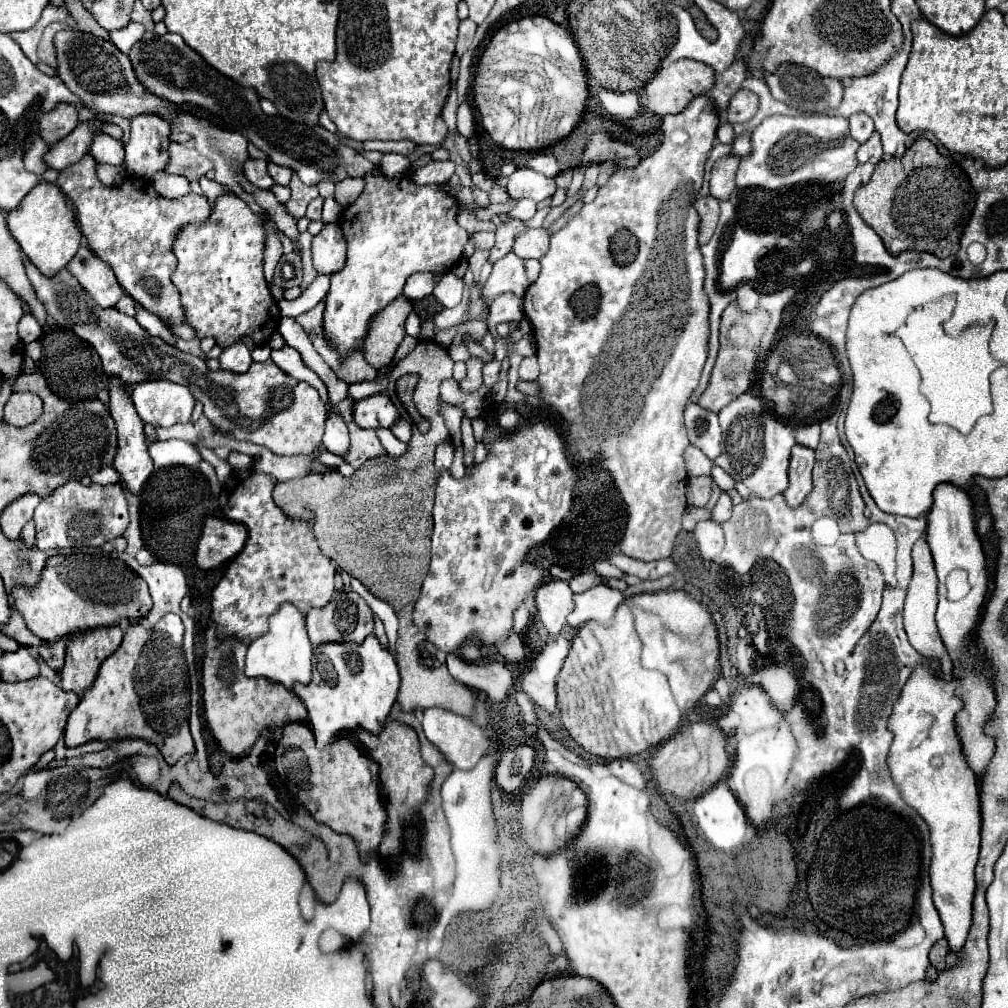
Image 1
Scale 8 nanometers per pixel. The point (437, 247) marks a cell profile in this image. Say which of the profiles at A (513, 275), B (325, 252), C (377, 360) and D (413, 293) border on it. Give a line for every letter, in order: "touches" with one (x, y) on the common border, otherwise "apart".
A: apart
B: touches (346, 248)
C: touches (377, 315)
D: touches (412, 274)

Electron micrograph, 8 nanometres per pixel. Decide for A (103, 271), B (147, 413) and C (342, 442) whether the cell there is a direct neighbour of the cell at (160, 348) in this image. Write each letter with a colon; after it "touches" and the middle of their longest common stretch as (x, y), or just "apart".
A: touches (87, 290)
B: touches (172, 382)
C: touches (324, 426)

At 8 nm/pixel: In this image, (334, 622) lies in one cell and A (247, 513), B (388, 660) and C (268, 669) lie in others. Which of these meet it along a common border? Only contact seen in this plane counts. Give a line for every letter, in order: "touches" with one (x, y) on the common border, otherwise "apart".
A: touches (321, 606)
B: touches (344, 643)
C: touches (307, 632)

